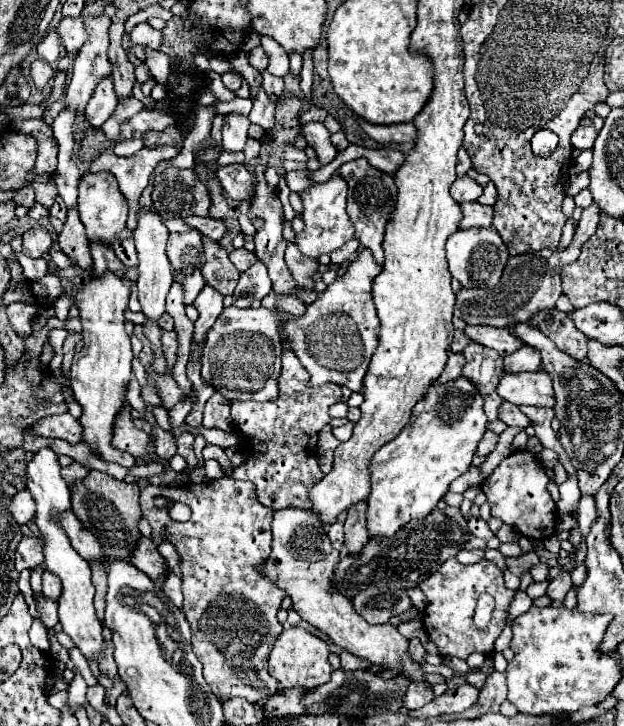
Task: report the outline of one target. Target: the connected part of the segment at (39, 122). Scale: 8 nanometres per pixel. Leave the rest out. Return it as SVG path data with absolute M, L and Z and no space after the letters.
M35 118L35 120L17 120L11 124L11 128L15 132L25 132L25 134L33 134L33 138L37 138L37 174L55 174L57 170L57 142L53 138L53 130L45 124L43 118Z

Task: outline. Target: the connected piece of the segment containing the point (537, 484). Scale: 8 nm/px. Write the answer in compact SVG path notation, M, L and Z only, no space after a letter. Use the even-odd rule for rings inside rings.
M517 450L501 460L501 464L493 470L493 474L481 484L481 490L491 504L491 516L503 520L503 524L513 526L523 536L533 540L545 540L555 532L555 516L557 506L547 492L549 476L545 474L543 464L535 458L535 454L527 450Z

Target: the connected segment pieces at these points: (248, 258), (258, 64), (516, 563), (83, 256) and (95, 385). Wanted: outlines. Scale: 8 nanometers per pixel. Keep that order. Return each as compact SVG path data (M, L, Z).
M239 248L239 250L233 250L231 254L229 254L229 260L235 264L235 268L239 270L239 272L245 272L249 266L253 266L255 262L257 262L257 258L255 258L255 254L251 254L251 252L247 252L245 248Z
M261 46L255 48L255 50L251 50L251 54L249 54L249 64L255 66L259 72L267 68L267 54L265 54L265 50L263 50Z
M527 552L527 554L519 556L519 558L507 558L507 568L509 568L513 574L521 576L521 574L529 572L529 568L531 568L533 564L537 564L537 562L539 562L537 554L535 554L535 552Z
M77 208L69 210L65 228L59 234L57 242L73 266L83 268L83 270L91 268L93 262L91 262L91 252L89 252L89 238L85 234L85 226L77 218Z
M109 270L103 272L99 278L91 278L79 284L73 302L79 308L79 318L83 324L83 350L73 356L69 376L73 396L83 408L83 416L79 420L83 426L83 442L87 442L95 454L101 452L103 460L133 468L137 460L129 452L121 452L111 446L113 422L117 410L121 410L125 402L125 384L129 382L133 360L131 342L129 334L125 332L123 316L127 310L129 294L129 284Z

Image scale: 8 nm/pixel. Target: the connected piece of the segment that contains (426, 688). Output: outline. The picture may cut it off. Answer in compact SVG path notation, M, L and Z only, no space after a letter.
M411 682L407 688L407 694L403 698L403 706L407 710L415 710L415 708L423 708L427 702L431 702L433 696L433 686L425 684L425 682Z

